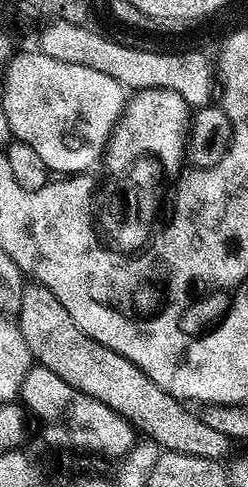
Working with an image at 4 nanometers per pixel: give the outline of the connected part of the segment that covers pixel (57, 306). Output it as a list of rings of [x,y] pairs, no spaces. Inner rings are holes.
[[[37,282],[27,283],[23,290],[21,308],[16,312],[16,323],[22,331],[22,337],[31,357],[41,367],[52,370],[54,374],[60,374],[60,378],[64,378],[70,386],[76,386],[78,390],[104,402],[106,406],[112,406],[126,420],[140,429],[141,433],[143,430],[144,433],[150,435],[159,444],[159,449],[209,460],[225,461],[227,459],[226,455],[229,454],[230,446],[232,446],[232,440],[229,437],[217,430],[212,430],[207,423],[203,422],[197,411],[189,412],[186,409],[189,407],[183,401],[160,390],[160,386],[156,386],[156,382],[152,382],[152,378],[148,378],[144,370],[140,370],[131,360],[124,358],[124,354],[116,354],[116,350],[108,350],[108,346],[100,346],[100,342],[88,338],[88,334],[84,334],[84,330],[76,326],[72,314],[64,310],[64,302],[60,302],[60,298],[52,294],[52,290],[48,290]]]

